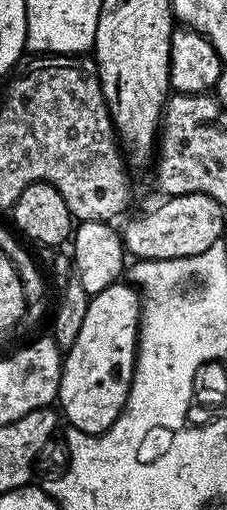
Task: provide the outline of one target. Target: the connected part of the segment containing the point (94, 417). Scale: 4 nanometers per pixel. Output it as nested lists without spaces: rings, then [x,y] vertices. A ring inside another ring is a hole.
[[[116,284],[90,295],[90,300],[89,308],[85,308],[81,333],[65,352],[63,372],[59,375],[57,406],[66,425],[77,428],[83,434],[101,435],[117,420],[117,416],[127,405],[131,391],[131,378],[135,375],[135,355],[139,345],[141,294],[130,284]]]

